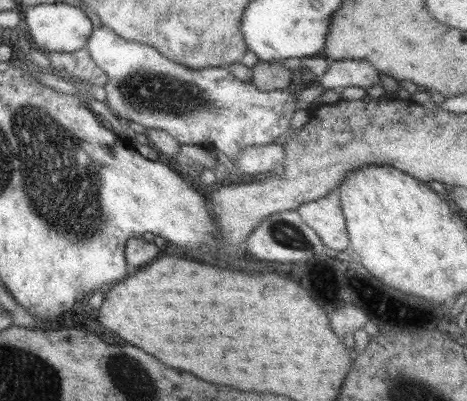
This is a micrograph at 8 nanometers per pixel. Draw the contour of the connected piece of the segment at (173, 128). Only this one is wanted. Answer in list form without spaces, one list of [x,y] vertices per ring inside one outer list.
[[[104,25],[91,30],[85,49],[106,78],[103,84],[105,105],[124,124],[132,120],[144,128],[157,128],[167,132],[180,144],[194,144],[220,150],[230,161],[238,159],[239,152],[248,146],[264,146],[278,136],[288,134],[290,118],[296,110],[295,95],[287,89],[261,91],[251,82],[234,78],[224,67],[202,69],[184,68],[160,56],[154,48],[138,42],[126,42]]]

